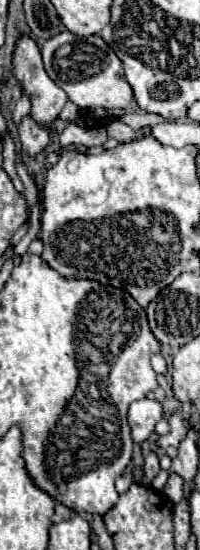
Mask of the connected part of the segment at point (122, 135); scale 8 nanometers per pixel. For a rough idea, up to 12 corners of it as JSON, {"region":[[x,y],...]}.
{"region":[[119,119],[107,123],[109,137],[119,143],[137,137],[129,125]]}

